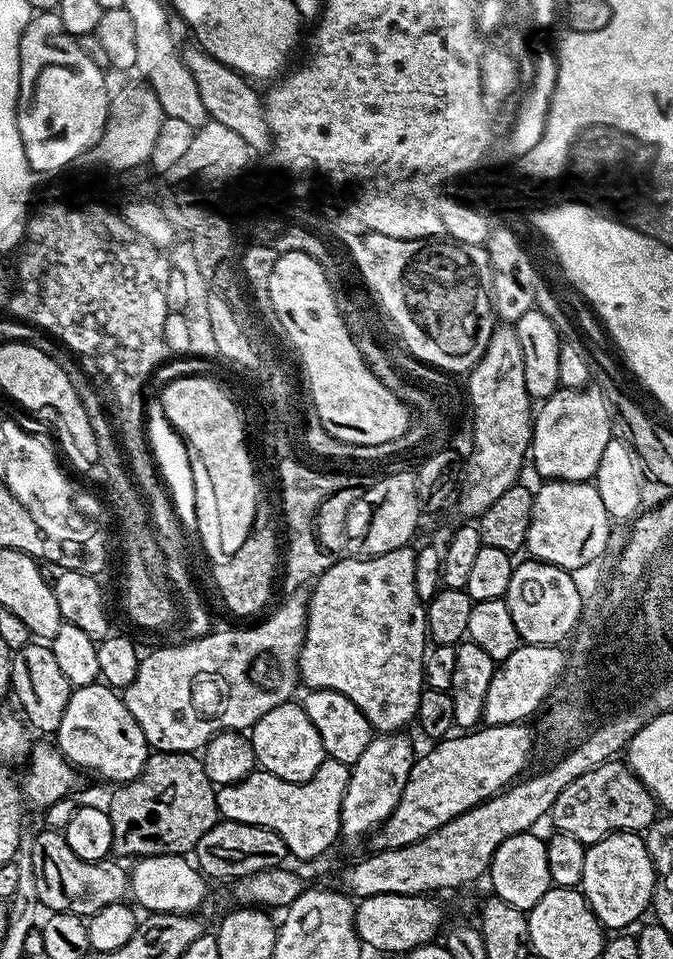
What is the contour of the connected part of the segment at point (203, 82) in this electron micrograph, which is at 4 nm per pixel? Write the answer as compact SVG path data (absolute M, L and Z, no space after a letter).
M191 43L183 45L182 55L186 62L186 70L190 70L194 82L198 85L198 95L202 98L202 106L206 106L209 120L222 122L222 126L234 130L234 134L239 134L242 142L246 142L246 146L250 146L253 153L267 153L272 146L272 135L266 122L264 96L256 93L251 88L253 85L245 77L230 66L218 62L218 58L211 56L199 43Z

